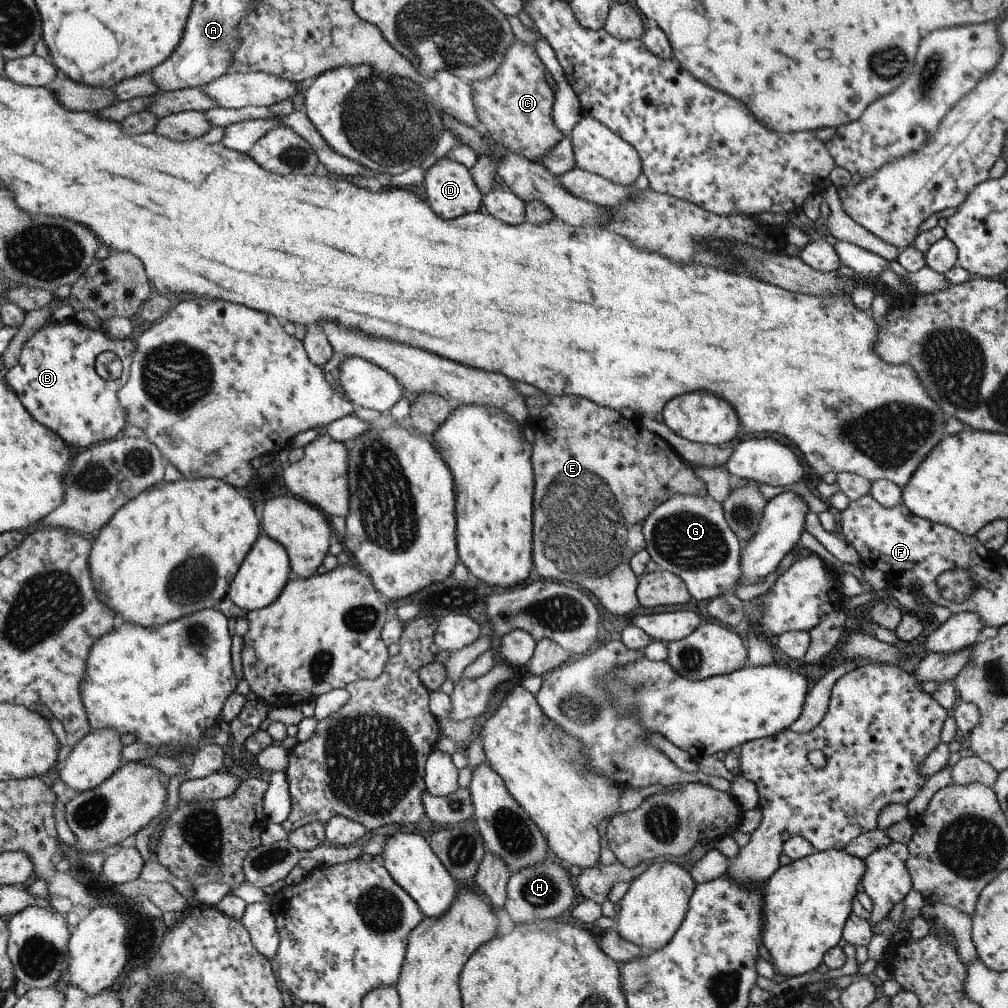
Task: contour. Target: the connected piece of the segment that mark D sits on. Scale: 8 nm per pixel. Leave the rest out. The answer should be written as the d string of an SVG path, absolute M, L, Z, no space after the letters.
M446 155L428 168L424 178L424 190L428 196L428 204L440 218L458 218L464 214L478 212L483 202L483 194L478 190L470 171L460 162Z

